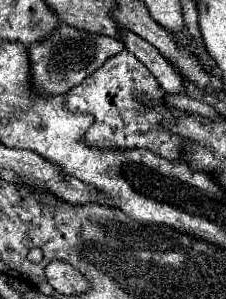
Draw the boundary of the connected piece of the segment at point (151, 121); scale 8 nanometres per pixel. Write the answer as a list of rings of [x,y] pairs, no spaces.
[[[122,50],[120,54],[112,56],[98,68],[98,72],[92,72],[86,76],[86,80],[78,86],[72,88],[66,98],[68,98],[68,108],[74,112],[90,112],[94,116],[94,124],[86,132],[86,142],[98,148],[148,148],[154,154],[168,158],[168,160],[178,160],[182,158],[182,138],[176,134],[170,134],[164,126],[162,120],[170,118],[172,114],[166,112],[164,106],[156,108],[146,108],[142,106],[136,98],[146,96],[154,100],[162,100],[162,90],[156,78],[152,76],[146,66],[132,56],[132,52]]]

